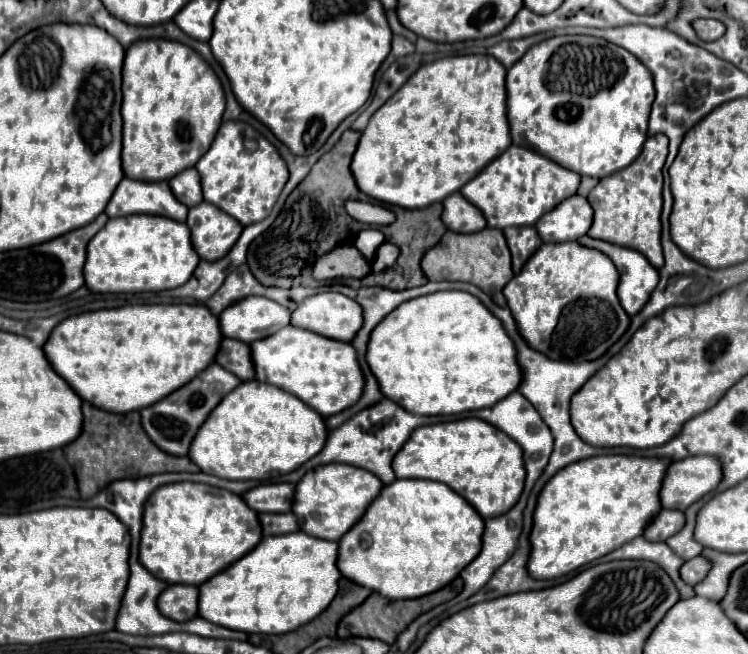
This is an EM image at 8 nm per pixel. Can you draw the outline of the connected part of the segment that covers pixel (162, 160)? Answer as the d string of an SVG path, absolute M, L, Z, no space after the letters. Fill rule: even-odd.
M142 39L126 49L122 69L122 119L124 119L124 143L122 143L122 167L132 179L142 181L168 181L176 173L194 167L196 161L208 151L226 109L226 99L220 79L210 65L186 45L170 39Z

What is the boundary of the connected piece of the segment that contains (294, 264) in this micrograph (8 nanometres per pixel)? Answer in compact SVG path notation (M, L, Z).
M352 129L344 131L340 141L322 155L324 159L318 159L308 177L290 193L270 229L252 241L248 249L248 267L262 285L276 285L284 289L298 285L318 287L320 281L312 277L312 265L344 241L344 237L364 229L364 225L356 223L344 209L344 201L364 199L364 193L356 187L350 173L350 161L360 135L362 133Z

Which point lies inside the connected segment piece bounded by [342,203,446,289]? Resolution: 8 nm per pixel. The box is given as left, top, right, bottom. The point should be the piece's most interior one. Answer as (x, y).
(414, 232)

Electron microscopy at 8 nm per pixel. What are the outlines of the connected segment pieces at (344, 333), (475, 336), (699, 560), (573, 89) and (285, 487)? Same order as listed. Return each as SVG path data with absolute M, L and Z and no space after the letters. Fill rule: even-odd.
M318 293L306 297L294 311L290 323L336 341L352 341L362 325L362 309L340 293Z
M438 291L398 305L370 333L366 363L384 397L416 415L458 415L484 409L518 389L522 381L516 349L496 319L474 295L464 291Z
M696 557L696 559L686 561L680 567L680 577L684 583L696 585L698 581L702 581L702 577L708 573L708 569L710 569L710 561L706 561L704 557Z
M564 35L564 37L552 37L546 39L534 47L530 47L526 51L526 55L516 61L516 65L512 65L512 69L508 69L506 75L506 91L508 91L508 123L510 123L510 135L512 135L512 143L516 145L524 145L528 149L534 149L538 153L544 153L544 157L556 161L558 165L564 165L566 169L572 169L580 175L588 175L588 177L608 177L624 167L628 167L642 151L642 145L648 137L648 115L650 115L650 107L654 101L654 81L652 81L652 73L626 49L612 45L604 39L596 39L596 37L584 37L584 35Z
M270 483L246 491L242 499L256 513L288 513L292 507L292 495L294 495L292 483Z

